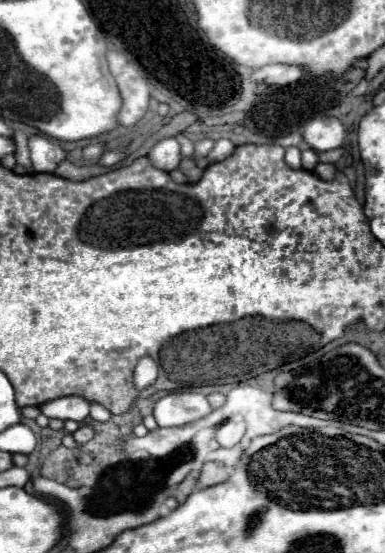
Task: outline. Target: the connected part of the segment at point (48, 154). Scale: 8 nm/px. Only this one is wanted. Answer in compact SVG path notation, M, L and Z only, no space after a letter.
M44 135L30 137L30 157L32 167L38 173L54 173L58 163L64 159L64 151L48 141Z

